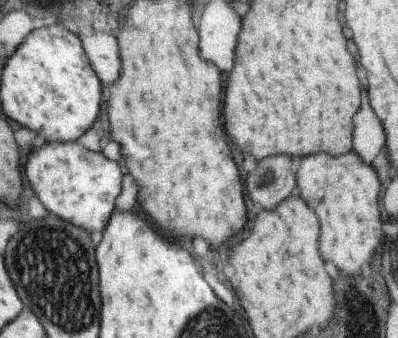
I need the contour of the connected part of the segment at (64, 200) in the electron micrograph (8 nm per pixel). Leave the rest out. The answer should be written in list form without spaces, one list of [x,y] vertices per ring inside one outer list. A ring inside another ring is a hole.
[[[77,141],[46,143],[44,148],[30,151],[24,174],[36,198],[50,214],[62,218],[64,222],[74,222],[74,226],[86,232],[100,232],[106,226],[122,182],[122,174],[116,162],[86,150]]]

